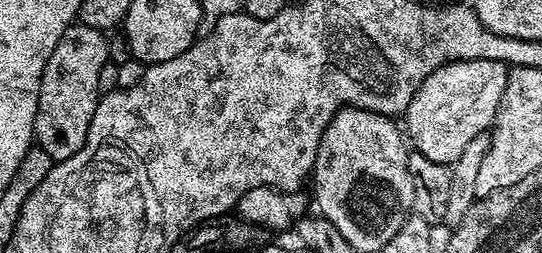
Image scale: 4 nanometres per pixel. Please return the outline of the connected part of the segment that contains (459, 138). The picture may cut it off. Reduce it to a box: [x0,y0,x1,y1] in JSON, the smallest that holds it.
[403,58,510,167]

